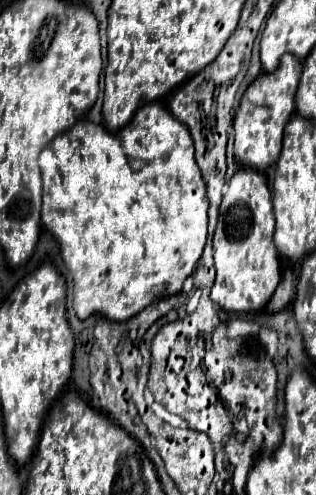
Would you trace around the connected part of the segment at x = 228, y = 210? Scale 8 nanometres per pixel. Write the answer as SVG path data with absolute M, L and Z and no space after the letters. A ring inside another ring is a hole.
M241 168L227 184L221 202L219 222L213 236L217 278L211 288L211 300L227 312L259 312L271 300L279 280L279 254L273 244L275 216L271 206L271 190L261 172Z

